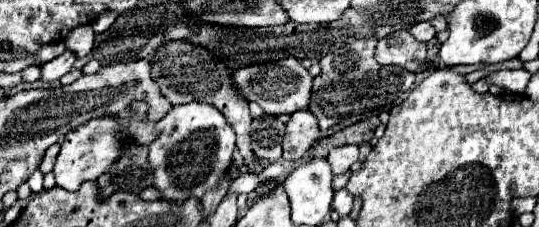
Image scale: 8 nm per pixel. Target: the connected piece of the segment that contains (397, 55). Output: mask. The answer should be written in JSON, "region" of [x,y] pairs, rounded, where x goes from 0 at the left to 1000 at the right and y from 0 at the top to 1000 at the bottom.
{"region":[[[738,132],[701,176],[694,247],[709,291],[731,282],[768,317],[779,282],[790,273],[790,194],[776,185],[757,132]]]}

